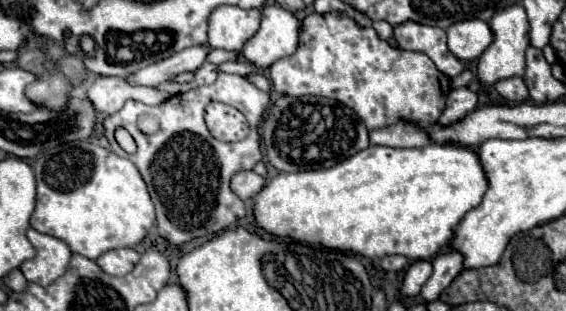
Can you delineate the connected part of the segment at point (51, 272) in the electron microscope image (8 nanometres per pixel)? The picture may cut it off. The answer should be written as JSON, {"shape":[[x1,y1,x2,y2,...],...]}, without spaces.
{"shape":[[33,228,27,230,27,238,35,246,37,254,35,258,21,264,21,272,29,282,49,286,67,272,71,250,63,240,53,238,49,234,41,234]]}

